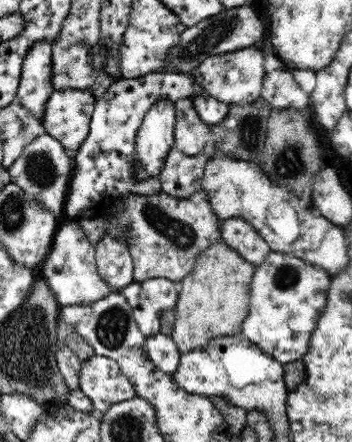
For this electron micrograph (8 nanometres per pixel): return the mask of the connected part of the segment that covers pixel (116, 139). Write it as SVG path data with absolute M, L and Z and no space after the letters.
M164 70L157 73L150 73L140 78L129 78L112 83L108 90L99 98L94 106L92 120L90 120L90 132L86 140L80 144L80 148L72 154L73 168L68 194L66 194L65 217L66 220L96 219L101 218L103 214L112 206L116 198L126 194L143 194L144 196L156 196L162 192L162 183L156 176L135 180L133 178L133 154L135 149L135 138L152 104L165 98L176 102L181 98L191 98L194 94L194 79L192 74L180 74L174 70Z

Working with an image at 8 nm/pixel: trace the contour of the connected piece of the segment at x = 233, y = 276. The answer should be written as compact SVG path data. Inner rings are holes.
M222 239L198 255L192 272L178 283L180 292L176 308L174 308L176 313L174 314L172 334L170 336L172 341L179 347L181 354L206 348L206 344L210 343L214 337L232 336L240 333L243 320L246 320L250 310L251 283L254 274L254 265L246 261L246 259L242 259L239 252L227 246L227 243L223 242Z

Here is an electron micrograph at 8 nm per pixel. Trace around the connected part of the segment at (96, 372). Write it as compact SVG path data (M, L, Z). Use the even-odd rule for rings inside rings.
M93 355L90 359L80 362L79 369L75 367L75 370L78 374L78 389L90 398L93 403L92 412L96 416L104 414L113 404L136 397L136 391L120 365L106 356Z

